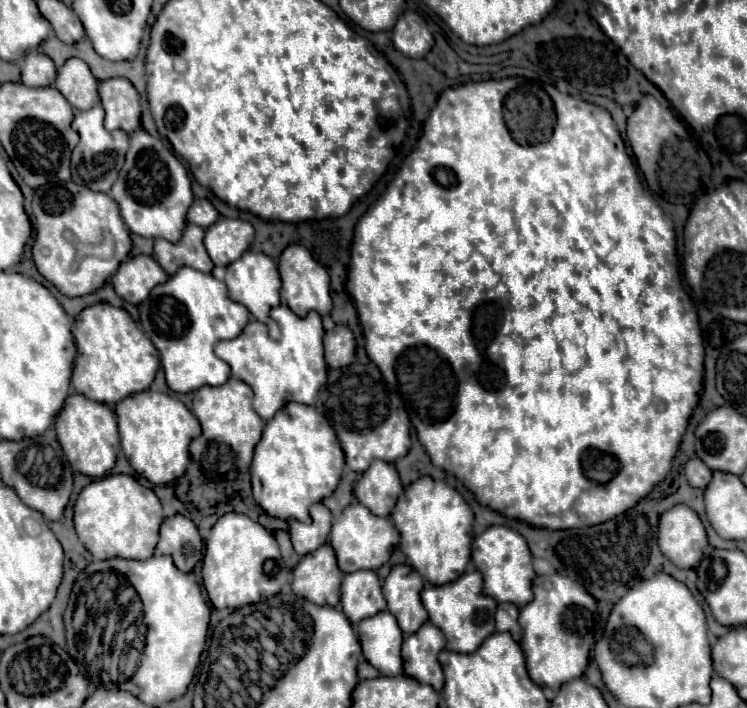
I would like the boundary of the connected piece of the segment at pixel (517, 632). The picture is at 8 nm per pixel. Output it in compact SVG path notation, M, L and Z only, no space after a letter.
M498 603L496 631L508 631L514 641L522 639L522 629L518 625L518 607L516 605L512 605L512 603Z

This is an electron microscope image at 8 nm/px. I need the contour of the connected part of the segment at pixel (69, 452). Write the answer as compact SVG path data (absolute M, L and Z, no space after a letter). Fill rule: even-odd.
M72 393L66 397L62 409L58 411L54 429L62 445L62 451L68 457L74 471L80 471L90 477L104 477L114 467L116 453L120 449L120 439L118 439L116 415L108 405Z

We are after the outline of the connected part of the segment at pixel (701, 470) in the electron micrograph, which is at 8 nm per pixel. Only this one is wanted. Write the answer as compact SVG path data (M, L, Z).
M698 457L688 459L688 463L684 465L684 473L686 473L688 483L692 487L698 487L698 489L704 489L708 485L708 481L712 479L712 471Z

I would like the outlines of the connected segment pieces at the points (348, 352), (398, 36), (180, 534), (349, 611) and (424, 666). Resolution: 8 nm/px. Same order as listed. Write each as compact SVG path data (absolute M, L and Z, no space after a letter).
M336 325L332 331L324 335L324 351L328 367L340 369L344 365L350 365L354 361L354 351L356 351L356 341L352 331L346 325Z
M404 11L398 17L392 31L392 41L394 41L394 47L406 53L406 57L410 59L424 57L434 45L434 37L428 31L426 21L414 11Z
M184 515L164 519L160 525L160 541L156 545L156 553L170 555L180 571L192 571L202 557L202 537L198 535L196 525Z
M374 571L348 573L342 581L340 605L352 623L362 621L364 617L372 617L372 613L384 611L386 605L378 575Z
M424 623L416 633L408 635L402 643L402 661L404 673L408 677L416 677L434 687L434 691L442 691L444 673L438 663L438 653L444 649L444 633L432 625Z

